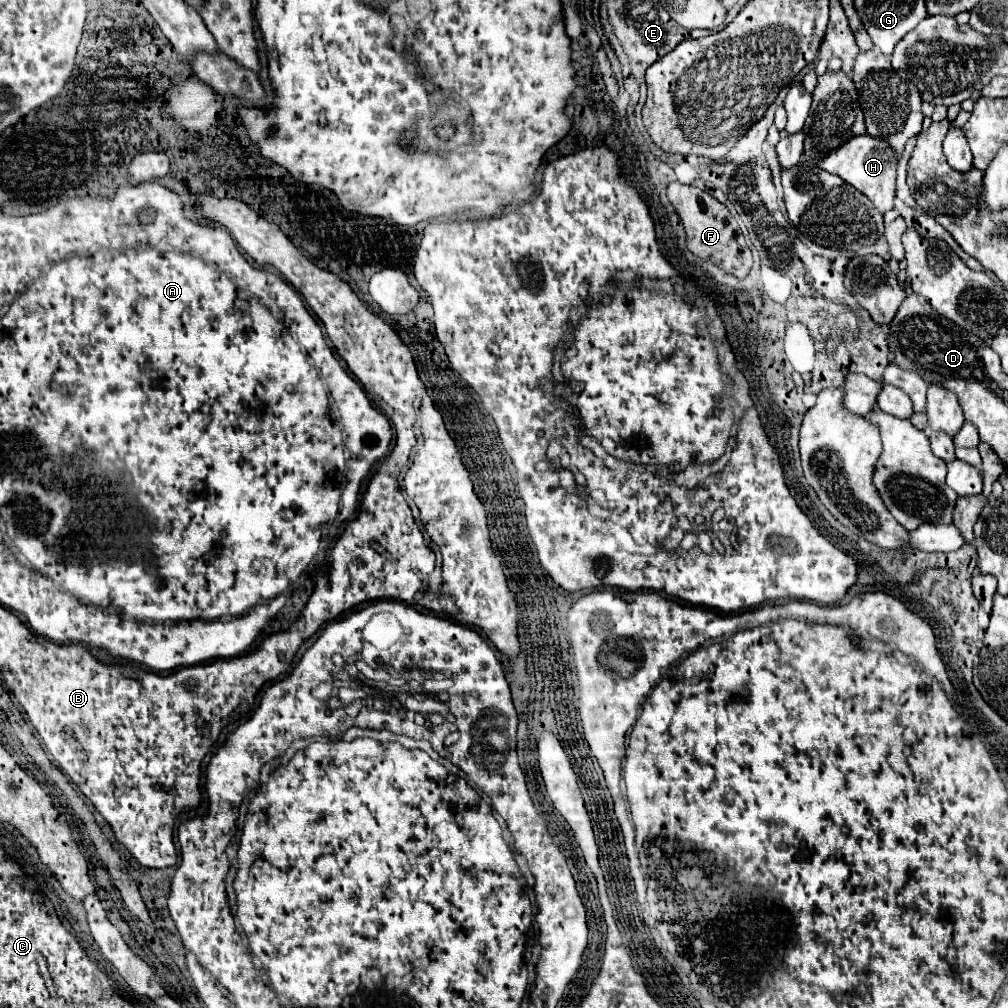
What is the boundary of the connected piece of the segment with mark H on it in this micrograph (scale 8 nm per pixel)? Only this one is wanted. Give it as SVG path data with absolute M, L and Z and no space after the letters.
M869 134L855 136L853 140L849 140L849 144L837 148L837 152L829 152L829 156L825 156L825 162L821 160L821 168L843 178L847 184L855 186L861 194L873 200L877 212L885 214L893 208L897 156L893 156L893 150L887 144L881 144L881 140L873 140Z

